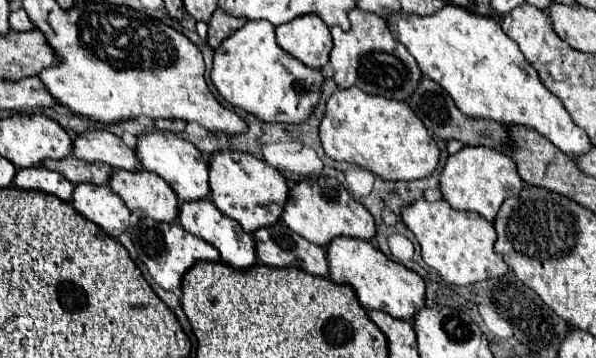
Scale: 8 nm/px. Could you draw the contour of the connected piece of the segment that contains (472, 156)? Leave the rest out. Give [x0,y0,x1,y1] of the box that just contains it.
[440,147,524,223]

